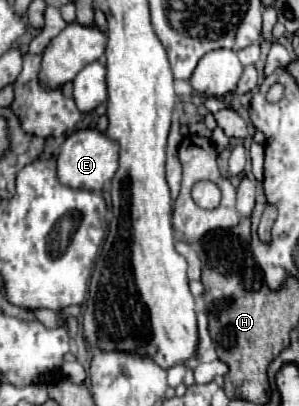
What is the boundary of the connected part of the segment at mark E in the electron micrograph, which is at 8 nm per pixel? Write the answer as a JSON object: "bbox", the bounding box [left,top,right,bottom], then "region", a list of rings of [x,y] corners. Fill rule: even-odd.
{"bbox":[57,128,119,190],"region":[[[93,128],[75,130],[59,146],[59,156],[57,156],[59,182],[63,182],[63,186],[71,186],[71,188],[103,190],[111,182],[111,178],[117,170],[117,156],[119,156],[117,142],[109,140],[99,130],[93,130]]]}

